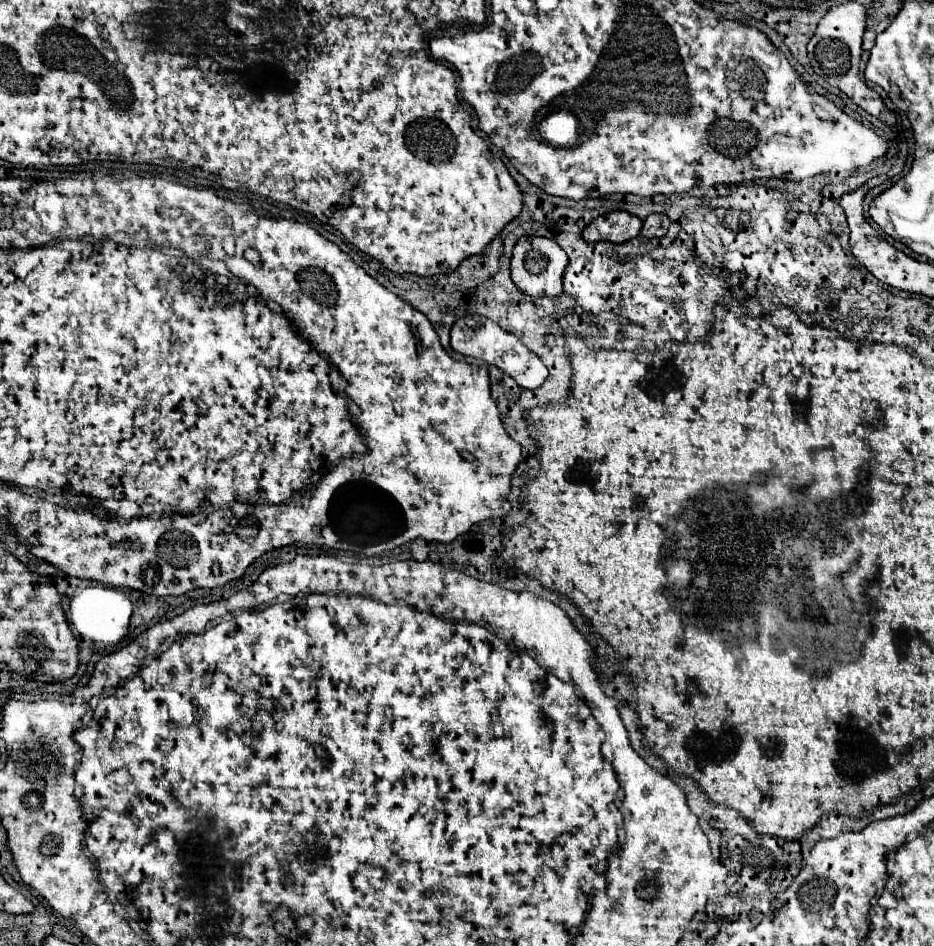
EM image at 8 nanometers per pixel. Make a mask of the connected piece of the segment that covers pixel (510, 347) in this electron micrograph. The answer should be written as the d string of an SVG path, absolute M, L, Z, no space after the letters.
M466 315L466 317L456 319L456 323L452 325L450 347L454 351L462 353L462 355L470 355L470 357L482 359L482 361L486 361L490 365L496 365L500 371L504 371L506 375L510 375L524 389L536 389L548 377L548 369L540 361L540 357L534 355L518 337L514 337L508 331L504 331L502 327L498 327L496 323L492 323L488 317Z

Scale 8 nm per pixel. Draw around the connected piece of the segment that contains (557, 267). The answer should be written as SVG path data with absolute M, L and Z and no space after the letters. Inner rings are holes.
M520 237L512 251L512 281L514 285L532 297L556 297L562 293L562 275L568 265L568 255L546 237Z

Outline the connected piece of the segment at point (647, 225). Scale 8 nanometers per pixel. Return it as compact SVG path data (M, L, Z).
M654 213L654 215L650 215L650 217L644 221L644 225L642 225L642 235L644 235L646 239L662 237L662 235L668 231L668 227L670 227L668 215L658 215L658 213Z

